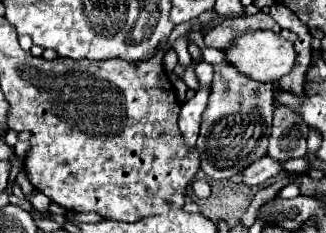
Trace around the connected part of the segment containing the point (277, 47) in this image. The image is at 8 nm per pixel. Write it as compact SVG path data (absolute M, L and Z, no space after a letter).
M255 31L237 37L225 55L241 73L263 83L277 81L287 75L297 59L293 43L281 39L273 31Z

